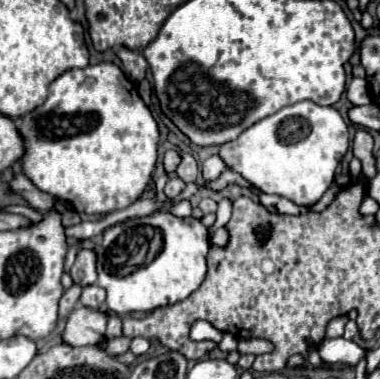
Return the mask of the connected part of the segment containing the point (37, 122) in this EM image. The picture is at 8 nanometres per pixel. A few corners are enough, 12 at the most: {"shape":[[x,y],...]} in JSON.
{"shape":[[113,63],[21,117],[23,175],[77,213],[135,203],[157,121]]}

